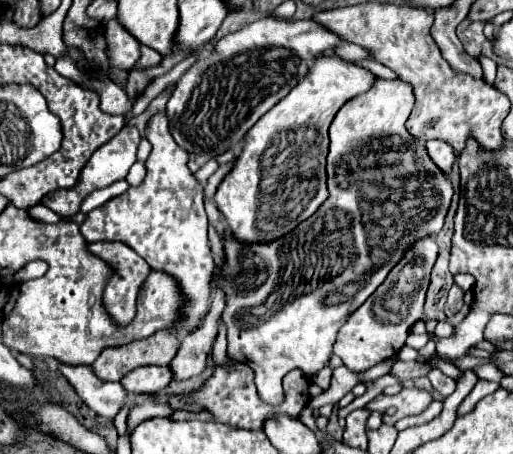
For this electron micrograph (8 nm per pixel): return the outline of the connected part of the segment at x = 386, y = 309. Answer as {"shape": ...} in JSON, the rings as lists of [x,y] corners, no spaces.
{"shape":[[[433,238],[419,240],[417,246],[411,246],[405,258],[391,270],[383,286],[379,286],[377,292],[349,316],[349,320],[339,330],[333,348],[333,354],[337,354],[349,370],[365,372],[371,366],[397,356],[397,352],[405,346],[411,326],[423,316],[425,294],[429,288],[429,274],[435,264],[435,258],[437,258],[435,240]]]}

